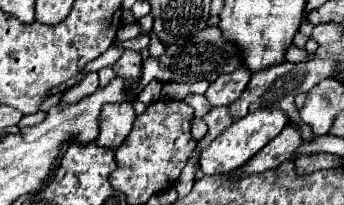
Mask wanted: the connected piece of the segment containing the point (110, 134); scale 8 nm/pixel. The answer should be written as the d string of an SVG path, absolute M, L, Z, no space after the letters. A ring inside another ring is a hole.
M132 102L106 104L100 114L100 134L94 140L94 144L116 150L130 134L134 118L136 114L132 108Z

